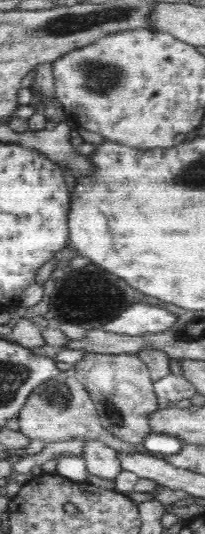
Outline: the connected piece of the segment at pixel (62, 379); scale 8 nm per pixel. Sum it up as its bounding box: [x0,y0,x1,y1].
[17,372,149,453]

